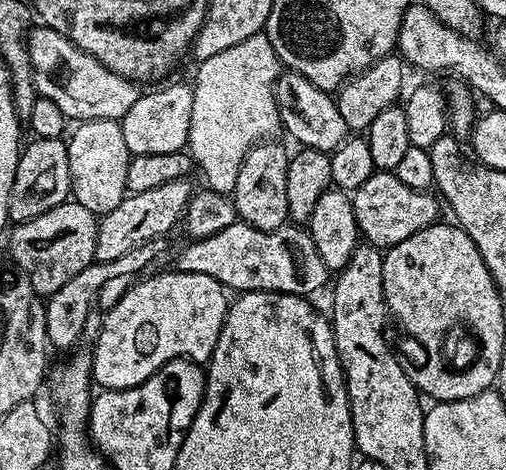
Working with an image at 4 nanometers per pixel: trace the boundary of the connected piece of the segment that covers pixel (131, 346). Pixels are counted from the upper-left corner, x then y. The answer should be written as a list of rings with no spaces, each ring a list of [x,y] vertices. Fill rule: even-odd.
[[[173,269],[171,273],[172,274],[156,274],[153,278],[141,277],[139,279],[141,282],[138,283],[137,286],[130,287],[129,290],[113,304],[112,311],[110,311],[108,315],[106,313],[103,315],[100,324],[100,335],[94,339],[95,345],[91,347],[92,381],[97,387],[106,390],[128,390],[132,386],[142,384],[158,368],[162,368],[167,362],[173,362],[175,358],[191,358],[194,362],[204,364],[212,357],[214,344],[218,344],[218,336],[222,332],[222,324],[224,323],[225,316],[228,314],[230,305],[230,298],[227,298],[229,295],[226,293],[226,288],[218,280],[214,280],[214,276],[202,276],[201,274],[195,274],[194,272],[182,272],[177,269]]]

